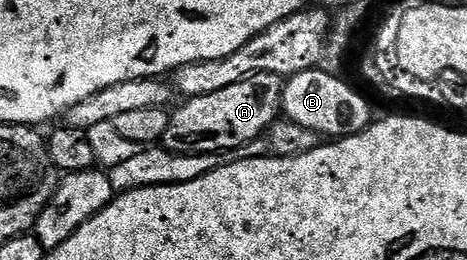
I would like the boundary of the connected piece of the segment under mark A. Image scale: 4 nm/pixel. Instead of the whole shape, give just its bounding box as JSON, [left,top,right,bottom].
[160,73,285,154]

